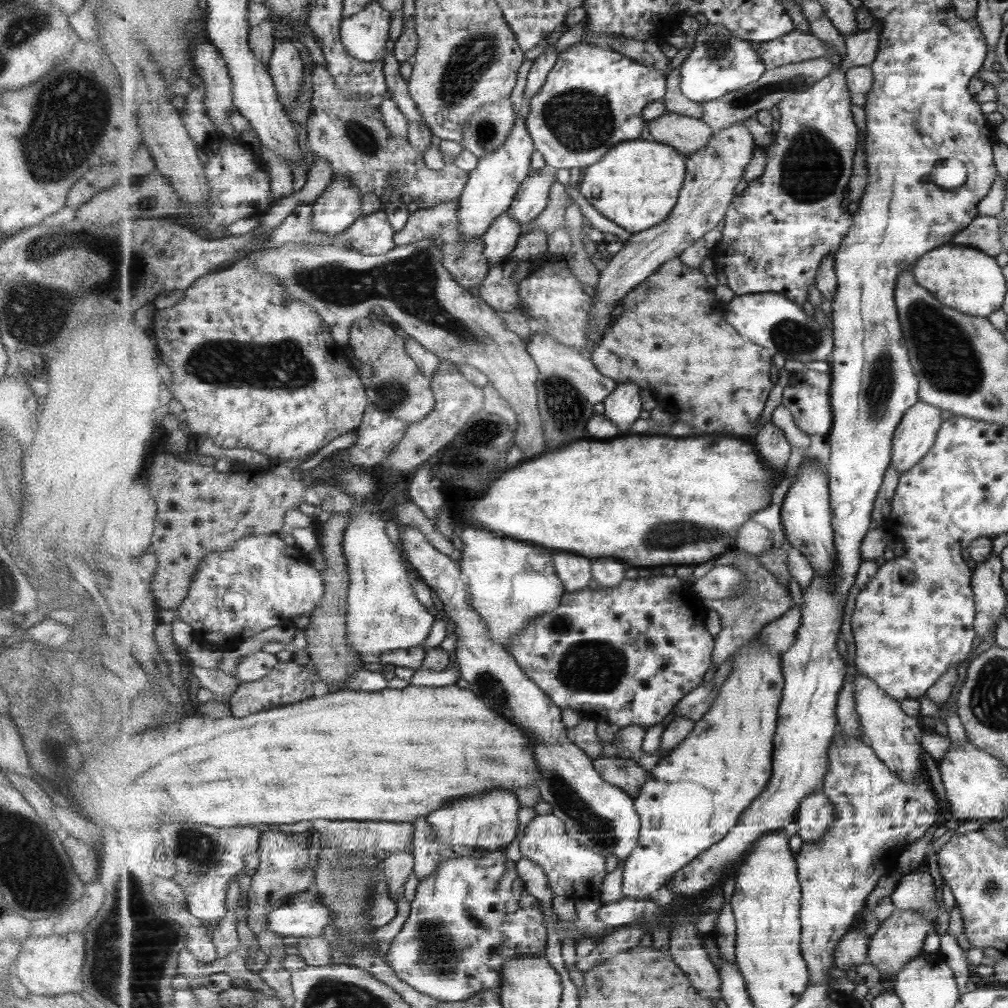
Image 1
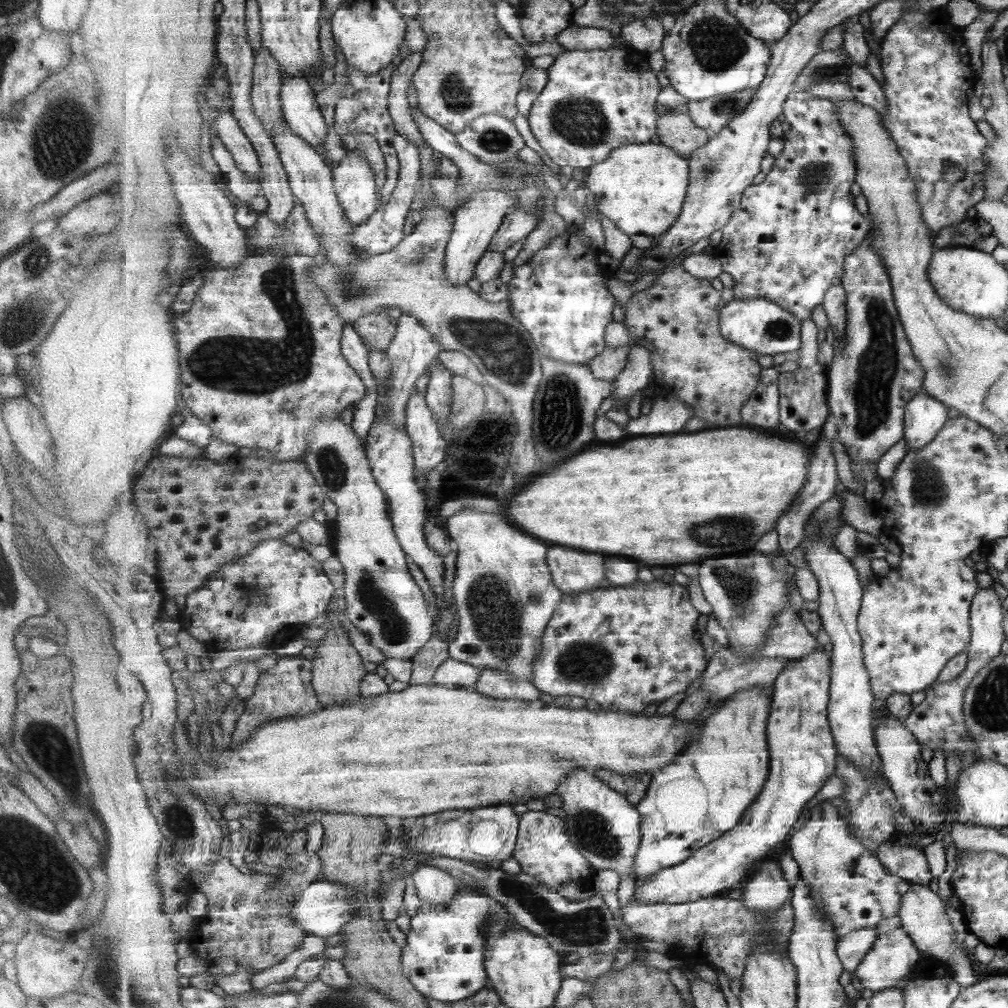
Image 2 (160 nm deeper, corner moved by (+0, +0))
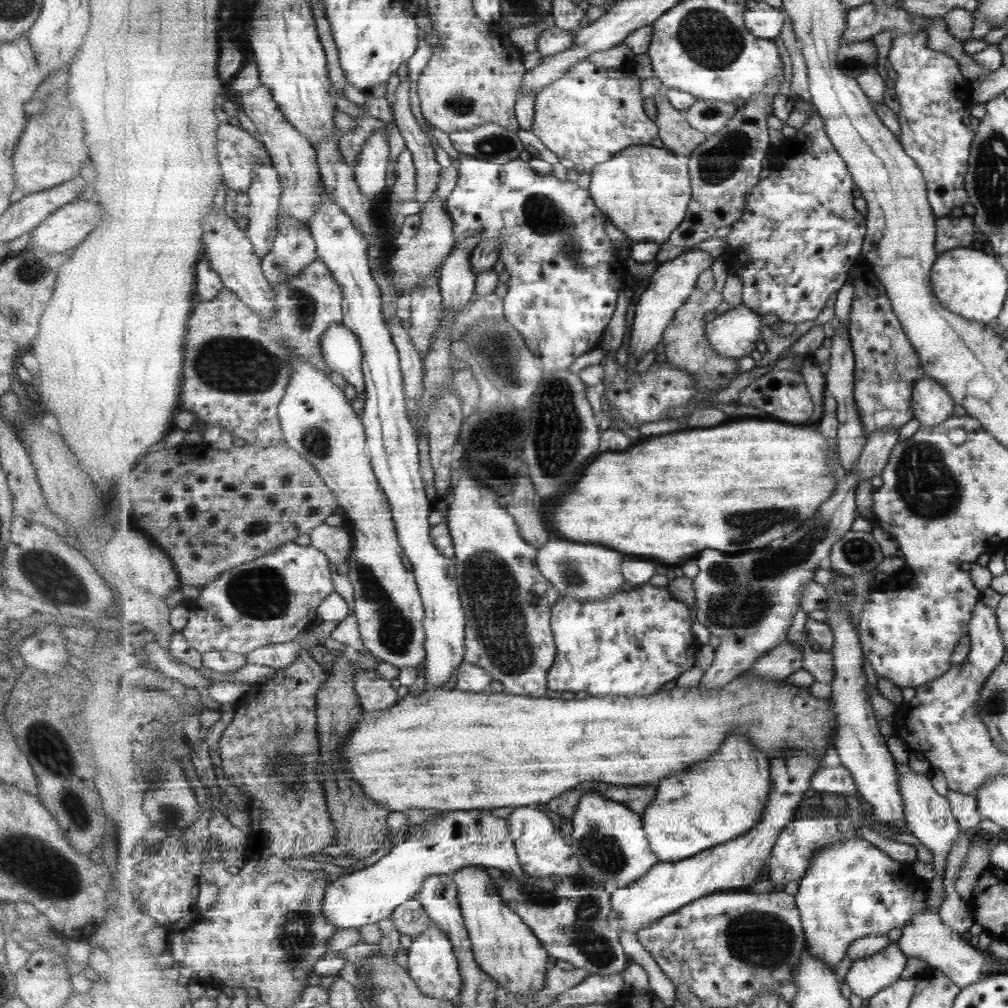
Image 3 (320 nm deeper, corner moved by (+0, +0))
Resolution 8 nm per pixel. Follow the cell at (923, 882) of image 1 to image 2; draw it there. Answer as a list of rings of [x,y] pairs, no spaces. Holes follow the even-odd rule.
[[[913,883],[913,886],[911,892],[904,896],[903,904],[900,908],[901,927],[916,942],[917,949],[919,949],[923,957],[935,959],[941,966],[948,967],[951,970],[951,974],[961,990],[972,986],[976,983],[976,978],[973,975],[971,962],[967,958],[967,952],[963,948],[955,946],[955,929],[949,923],[949,917],[945,914],[941,899],[925,885]]]

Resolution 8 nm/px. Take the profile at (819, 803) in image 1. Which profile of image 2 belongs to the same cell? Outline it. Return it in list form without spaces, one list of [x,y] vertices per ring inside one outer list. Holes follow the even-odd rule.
[[[829,802],[813,804],[811,819],[788,842],[792,857],[799,864],[799,876],[808,881],[818,908],[836,928],[837,941],[857,930],[875,929],[883,918],[900,916],[904,896],[914,887],[910,881],[892,875],[839,816]]]

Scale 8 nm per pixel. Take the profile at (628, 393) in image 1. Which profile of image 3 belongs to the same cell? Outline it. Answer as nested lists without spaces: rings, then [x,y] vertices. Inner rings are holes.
[[[695,249],[681,254],[676,260],[658,264],[651,282],[636,299],[635,319],[632,325],[629,352],[638,359],[643,358],[662,342],[667,327],[675,318],[676,312],[696,291],[699,277],[713,266],[714,258],[705,250]]]

